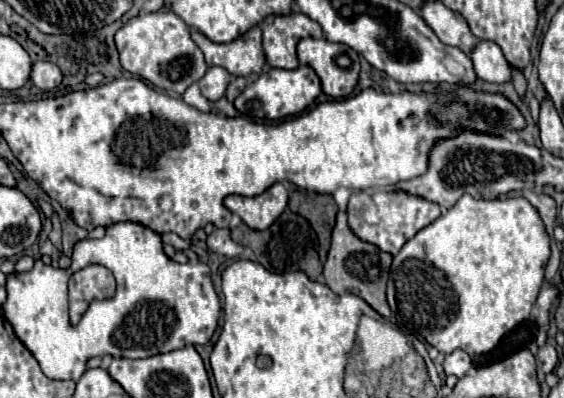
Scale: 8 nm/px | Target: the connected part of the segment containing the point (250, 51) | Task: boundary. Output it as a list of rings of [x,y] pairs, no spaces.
[[[260,26],[250,28],[244,36],[228,44],[216,44],[196,30],[192,30],[192,40],[204,52],[208,66],[222,66],[234,76],[246,78],[250,74],[260,74],[266,64]]]

